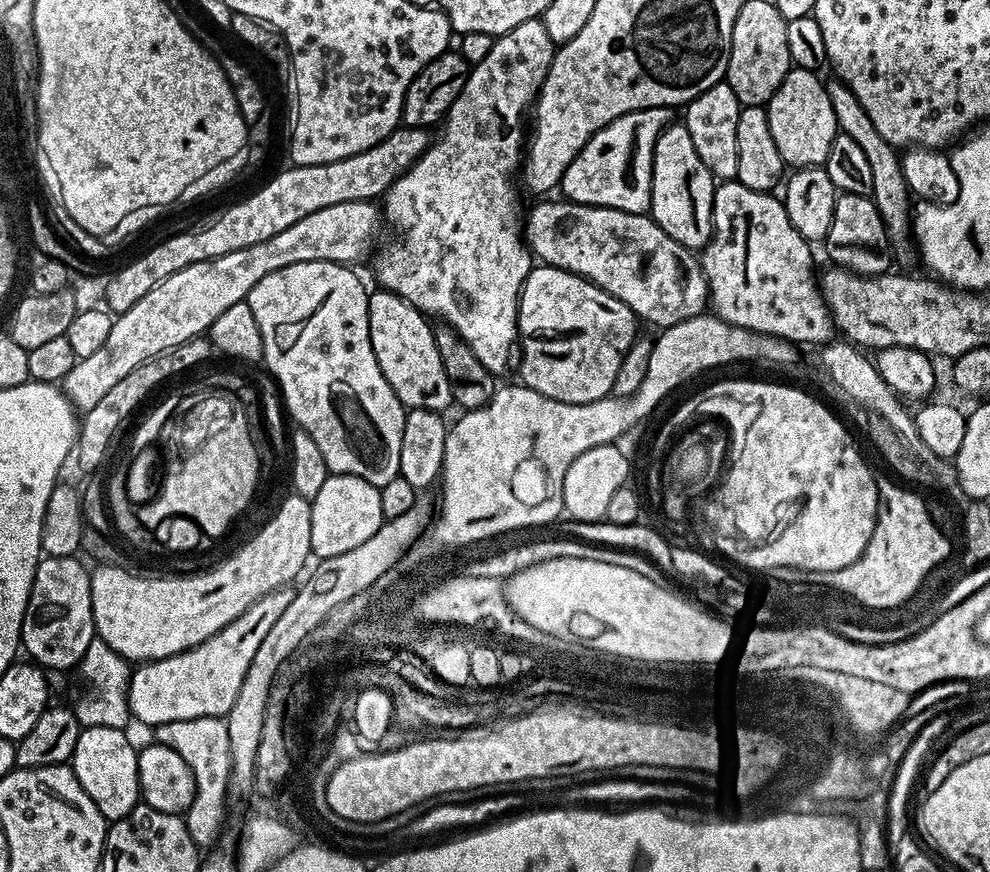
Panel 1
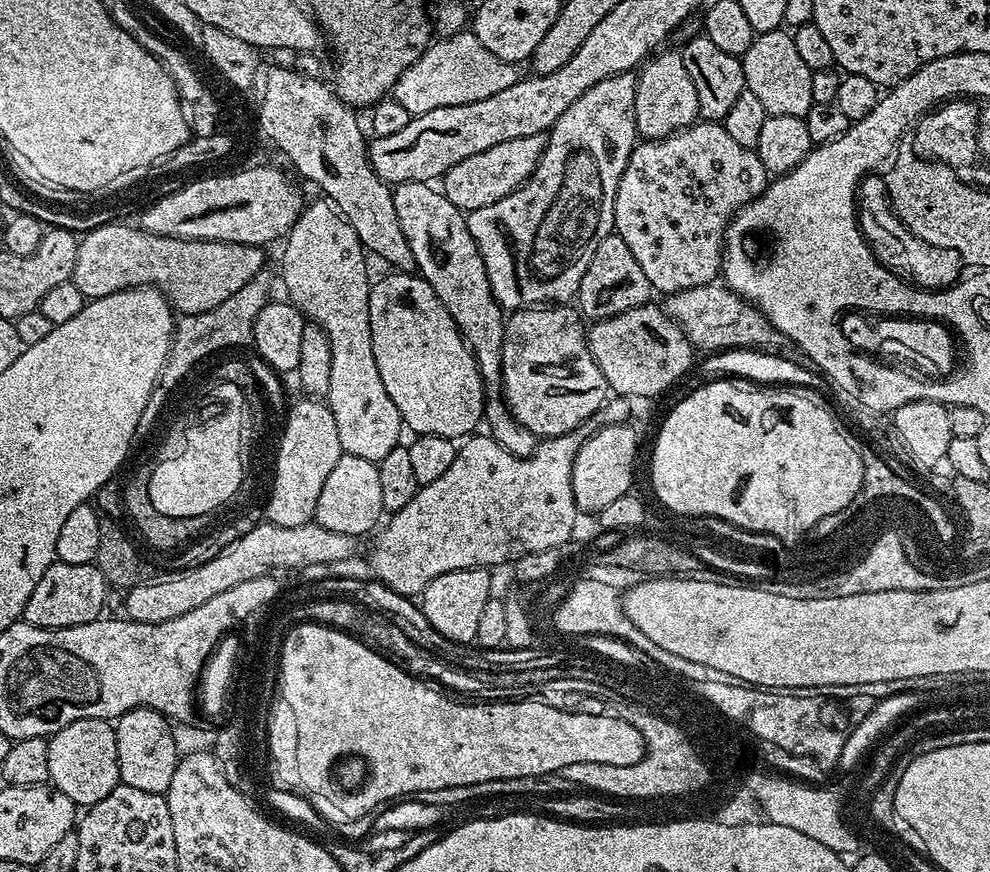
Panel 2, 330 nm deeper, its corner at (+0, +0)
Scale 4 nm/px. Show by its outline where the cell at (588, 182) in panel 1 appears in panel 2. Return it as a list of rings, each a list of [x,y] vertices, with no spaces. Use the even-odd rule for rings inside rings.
[[[543,132],[530,134],[526,138],[510,138],[510,142],[498,142],[498,146],[490,146],[490,150],[482,150],[482,154],[466,158],[466,162],[458,162],[458,166],[443,176],[442,193],[465,214],[482,206],[490,206],[521,188],[531,178],[540,155],[544,153],[545,143]]]

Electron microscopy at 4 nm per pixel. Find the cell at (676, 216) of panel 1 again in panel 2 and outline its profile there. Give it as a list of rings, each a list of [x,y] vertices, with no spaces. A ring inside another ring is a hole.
[[[679,51],[655,53],[639,69],[636,78],[636,97],[634,98],[634,118],[636,131],[644,140],[661,140],[670,134],[689,128],[697,123],[698,94],[694,82],[686,70],[686,62]]]

